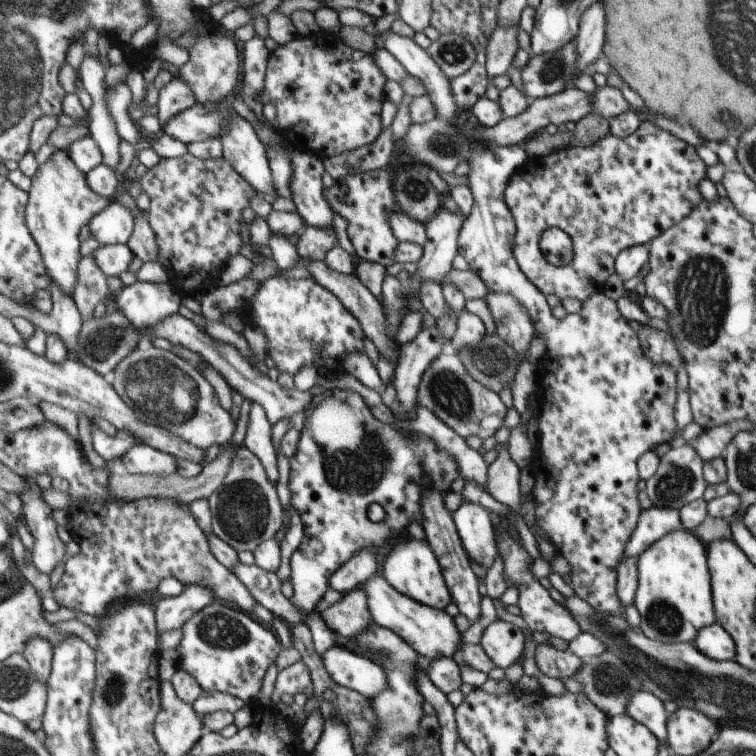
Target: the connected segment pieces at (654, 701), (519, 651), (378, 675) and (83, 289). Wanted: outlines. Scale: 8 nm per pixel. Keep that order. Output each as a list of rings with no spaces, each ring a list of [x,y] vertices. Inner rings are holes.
[[[636,691],[631,695],[626,714],[644,724],[658,739],[660,745],[669,746],[668,712],[665,702],[650,691]]]
[[[497,618],[484,629],[481,645],[494,666],[507,669],[523,654],[524,633],[516,625]]]
[[[334,645],[322,655],[330,678],[343,687],[363,694],[369,700],[387,687],[387,676],[382,665],[359,657],[348,649]]]
[[[92,255],[81,258],[78,282],[71,297],[84,321],[94,317],[92,314],[97,304],[106,303],[106,296],[111,292],[107,280],[108,277],[98,268]]]

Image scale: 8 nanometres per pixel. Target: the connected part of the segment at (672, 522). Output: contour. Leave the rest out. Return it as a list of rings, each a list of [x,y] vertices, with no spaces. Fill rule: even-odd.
[[[651,507],[642,510],[636,530],[628,541],[625,558],[639,557],[658,539],[674,531],[684,530],[680,511],[677,508]]]

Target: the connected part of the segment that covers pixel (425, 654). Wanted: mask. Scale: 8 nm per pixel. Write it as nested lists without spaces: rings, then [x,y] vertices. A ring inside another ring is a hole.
[[[377,574],[368,579],[362,588],[366,591],[367,605],[375,624],[389,628],[413,647],[419,656],[418,666],[426,670],[436,658],[455,658],[462,635],[454,623],[454,618],[445,610],[420,604],[400,594],[383,576]]]

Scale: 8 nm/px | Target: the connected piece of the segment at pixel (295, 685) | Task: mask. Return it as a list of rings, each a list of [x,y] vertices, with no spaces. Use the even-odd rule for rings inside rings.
[[[302,660],[285,667],[278,673],[272,695],[274,706],[280,701],[282,694],[304,693],[308,698],[314,695],[311,672]]]

